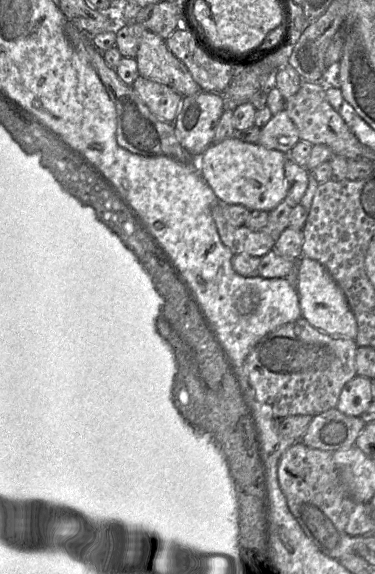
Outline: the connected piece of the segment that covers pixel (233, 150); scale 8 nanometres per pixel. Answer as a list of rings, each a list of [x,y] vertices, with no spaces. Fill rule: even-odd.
[[[233,136],[219,143],[212,143],[200,157],[194,158],[198,160],[198,169],[202,177],[224,204],[242,205],[250,211],[270,212],[287,196],[284,165],[289,159],[289,155],[281,151],[270,150],[259,144],[247,143]]]

